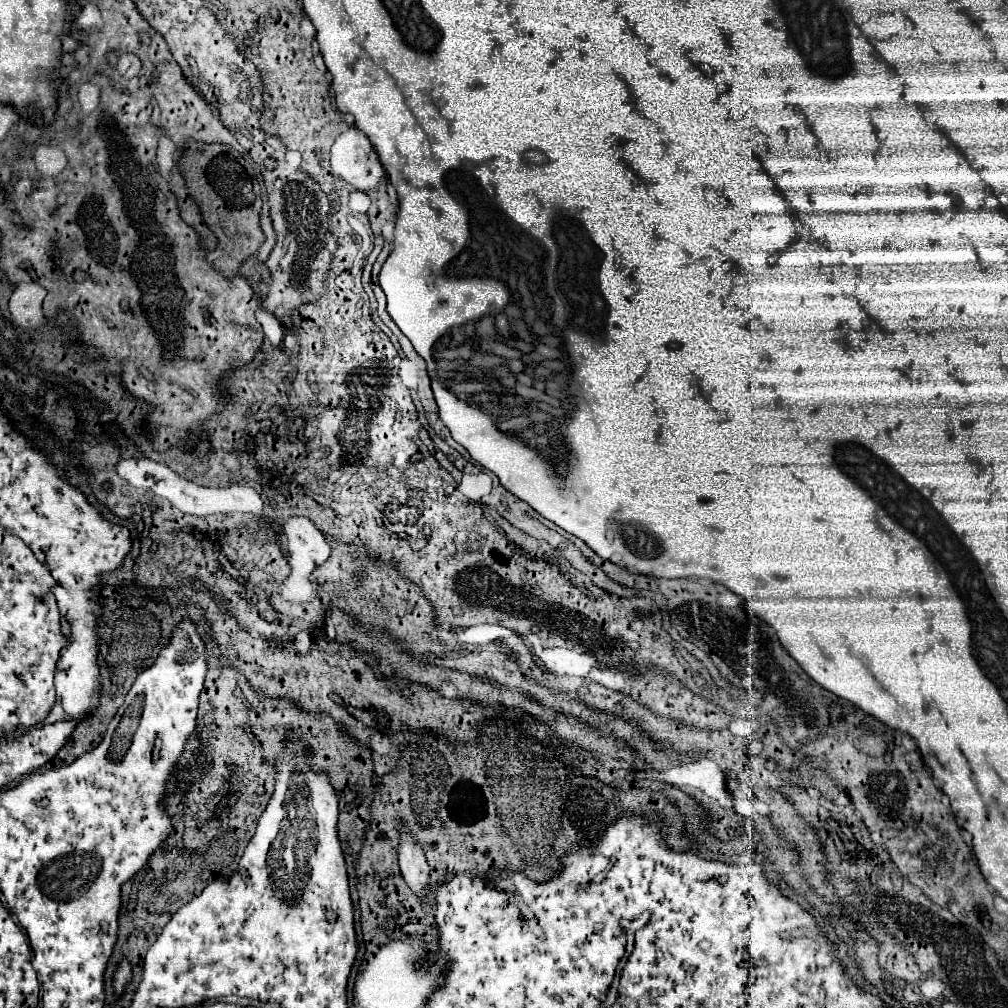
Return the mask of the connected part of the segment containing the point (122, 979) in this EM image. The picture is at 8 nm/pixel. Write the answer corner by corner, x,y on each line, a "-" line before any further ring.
121,961
119,969
115,971
115,995
123,993
129,979
131,979
131,965
127,961

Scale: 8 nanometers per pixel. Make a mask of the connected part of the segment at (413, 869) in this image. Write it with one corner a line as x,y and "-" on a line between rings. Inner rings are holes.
401,835
401,847
399,847
399,867
403,873
405,883
411,887
411,891
417,897
423,897
431,889
431,879
429,879
429,865
425,861
425,855
419,845
413,843
409,835

